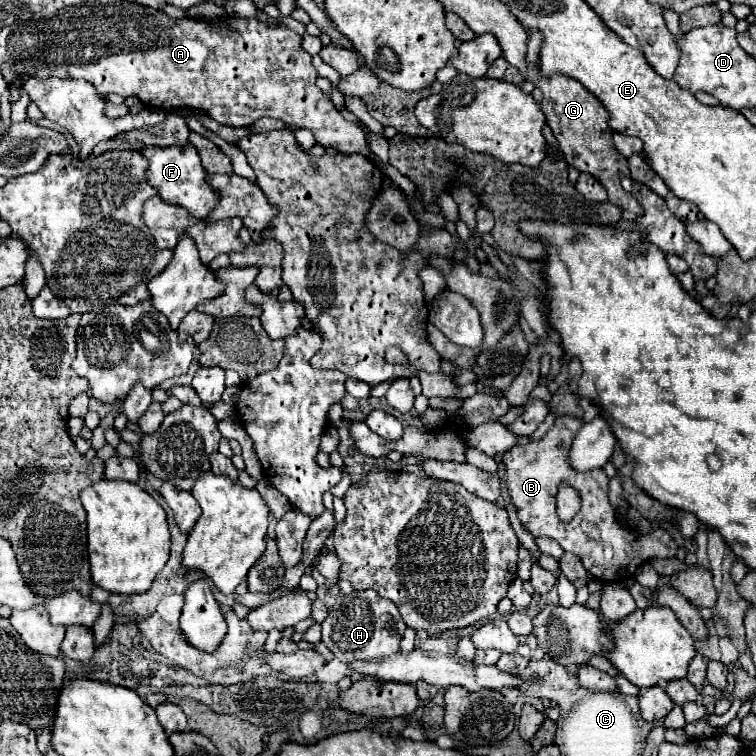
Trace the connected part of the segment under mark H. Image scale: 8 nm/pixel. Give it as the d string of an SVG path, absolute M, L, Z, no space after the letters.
M354 591L350 595L340 595L334 603L334 609L328 613L322 623L322 643L342 661L350 663L352 659L372 659L376 655L392 655L400 651L400 639L406 625L400 619L396 605L376 591Z

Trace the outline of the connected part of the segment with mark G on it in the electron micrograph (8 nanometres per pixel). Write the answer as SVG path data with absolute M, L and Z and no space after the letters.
M550 75L544 77L544 87L540 87L544 93L542 109L548 119L548 127L556 135L560 149L564 151L564 159L568 165L574 165L578 171L586 171L594 175L608 191L608 201L622 207L624 211L632 211L642 215L642 205L622 189L620 185L621 174L630 175L626 158L622 156L614 143L612 143L612 129L608 127L608 113L604 105L586 91L584 85L580 85L576 79L568 75Z

